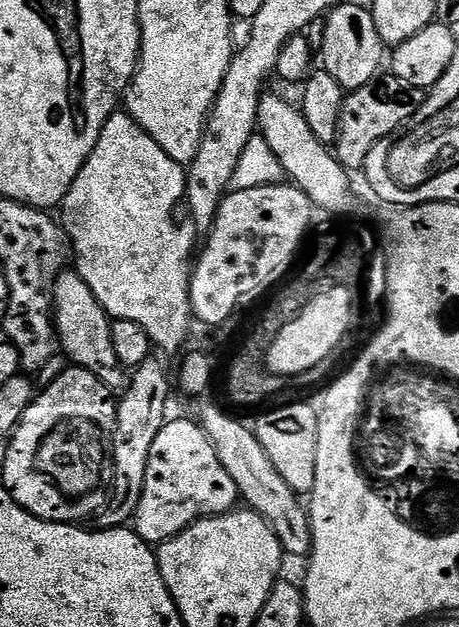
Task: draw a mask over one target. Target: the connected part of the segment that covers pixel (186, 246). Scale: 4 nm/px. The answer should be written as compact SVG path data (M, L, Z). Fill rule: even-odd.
M115 111L107 119L107 123L103 123L103 131L99 135L91 155L83 163L79 175L75 175L75 183L71 183L64 201L59 206L59 214L61 213L59 221L63 226L64 236L71 246L72 256L73 253L77 256L76 272L80 273L82 279L87 283L87 287L91 287L95 299L99 299L99 303L110 318L139 323L139 327L143 327L147 331L150 342L156 348L158 345L165 353L179 352L178 354L180 354L186 348L184 345L185 340L189 337L189 321L194 320L193 308L189 302L189 278L191 276L191 266L195 261L192 237L194 234L188 228L185 230L177 226L177 208L182 208L185 199L186 176L187 173L183 166L175 163L175 159L171 159L171 155L167 155L167 151L163 151L163 147L159 147L159 143L155 143L155 139L151 139L151 135L147 135L147 131L143 131L143 127L139 127L139 123L135 123L133 117L124 111Z

